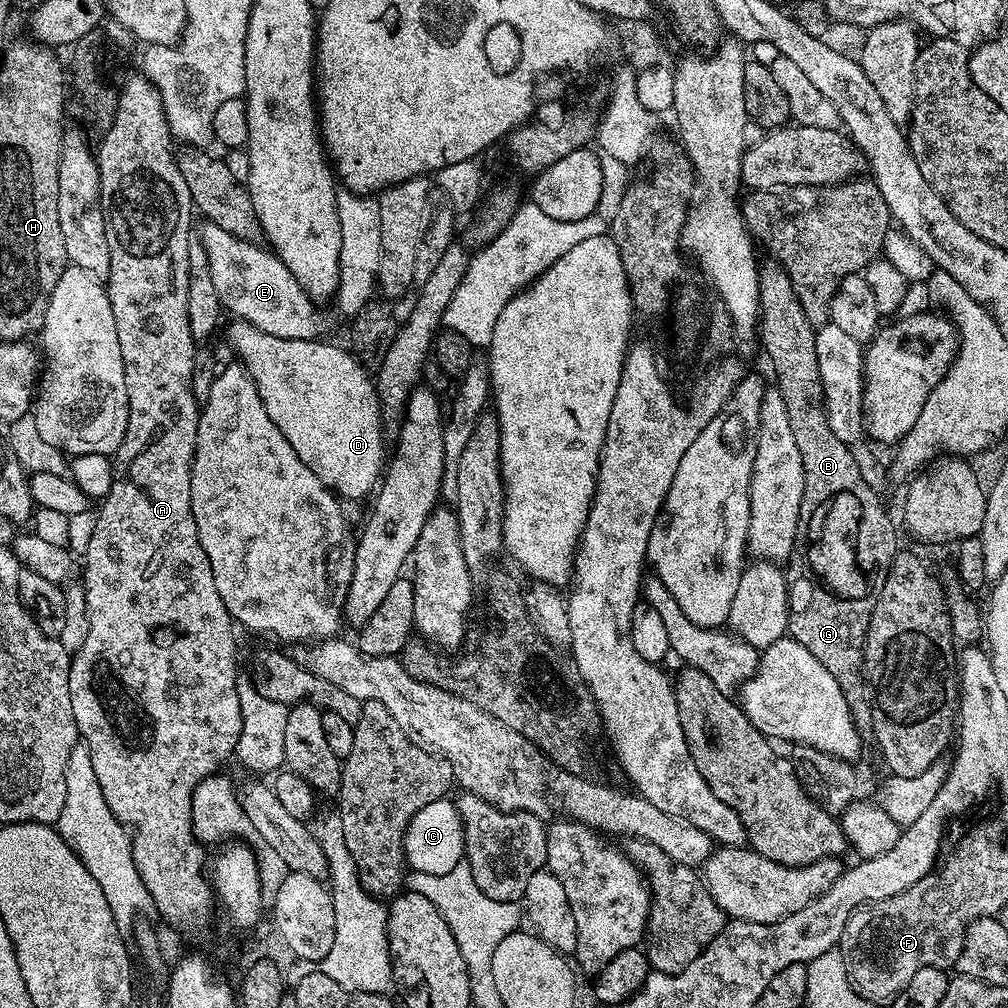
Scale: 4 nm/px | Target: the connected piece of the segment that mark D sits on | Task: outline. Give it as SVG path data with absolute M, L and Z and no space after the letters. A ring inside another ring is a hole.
M236 318L231 322L233 324L228 328L228 344L240 355L237 356L239 363L244 365L244 368L248 371L248 377L254 382L254 386L258 390L258 398L262 398L262 406L266 406L266 414L270 414L270 422L274 422L274 426L278 426L278 430L282 430L282 434L286 438L286 442L290 442L294 454L298 454L301 462L337 497L343 498L345 501L347 501L346 499L360 500L368 491L371 493L377 487L378 481L386 468L386 456L384 460L384 435L386 435L386 429L380 414L380 395L376 393L376 386L369 369L365 368L351 351L345 350L343 352L342 349L335 348L332 344L320 344L321 342L316 340L276 338L274 334L266 334L245 320Z

